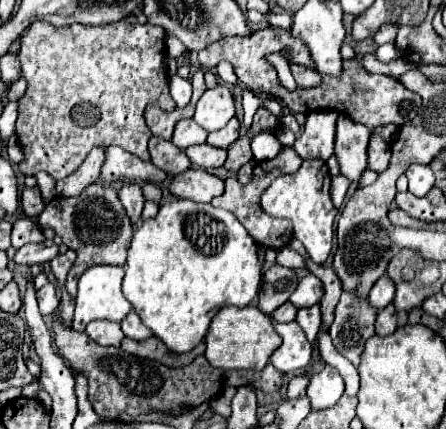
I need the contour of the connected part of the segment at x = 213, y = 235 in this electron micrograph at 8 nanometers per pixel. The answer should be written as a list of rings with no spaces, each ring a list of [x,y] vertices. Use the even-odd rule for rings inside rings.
[[[192,200],[168,202],[154,220],[140,224],[124,270],[124,296],[154,336],[174,352],[198,346],[220,308],[248,306],[260,286],[254,238],[228,210]]]

